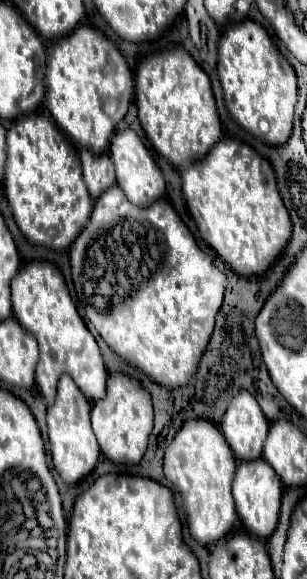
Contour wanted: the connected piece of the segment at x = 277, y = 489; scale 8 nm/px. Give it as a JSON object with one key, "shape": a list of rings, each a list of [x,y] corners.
{"shape":[[[263,458],[255,462],[239,462],[233,480],[233,500],[237,514],[249,534],[255,534],[257,538],[269,538],[275,532],[279,522],[281,496],[283,496],[283,482]]]}

